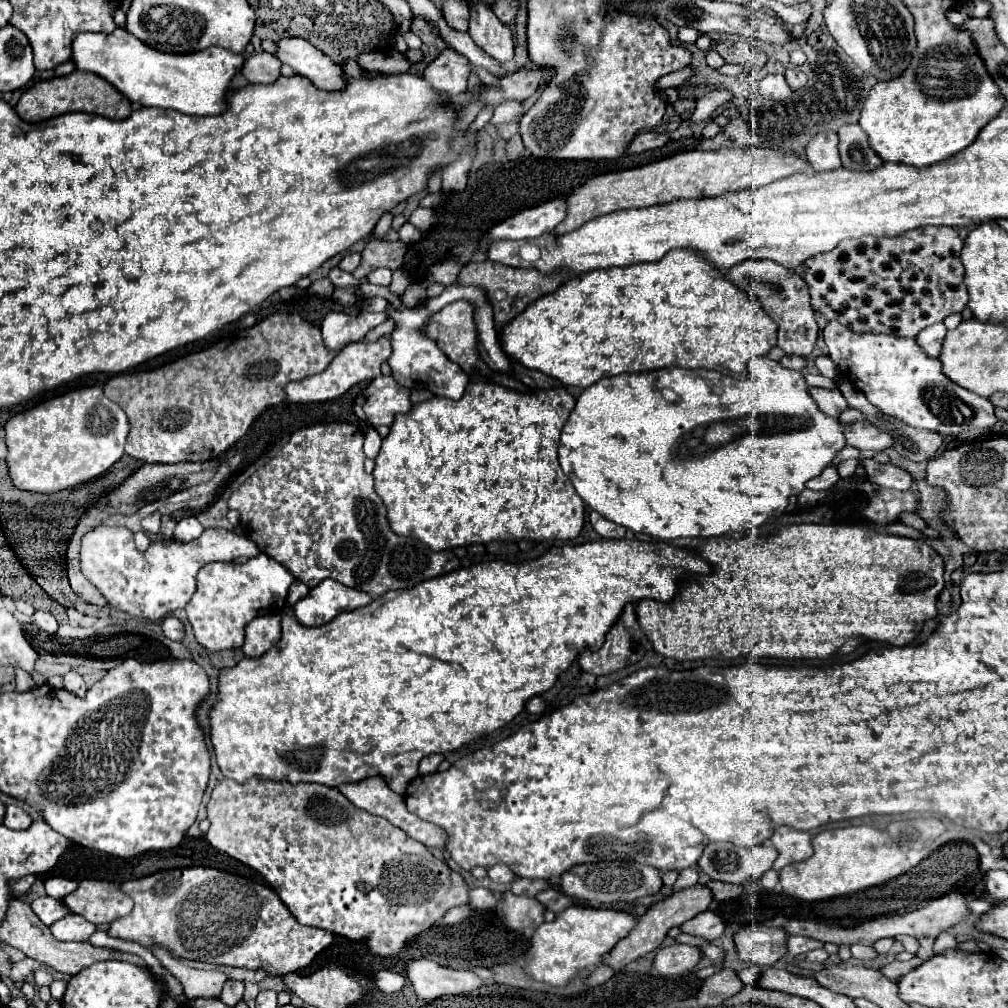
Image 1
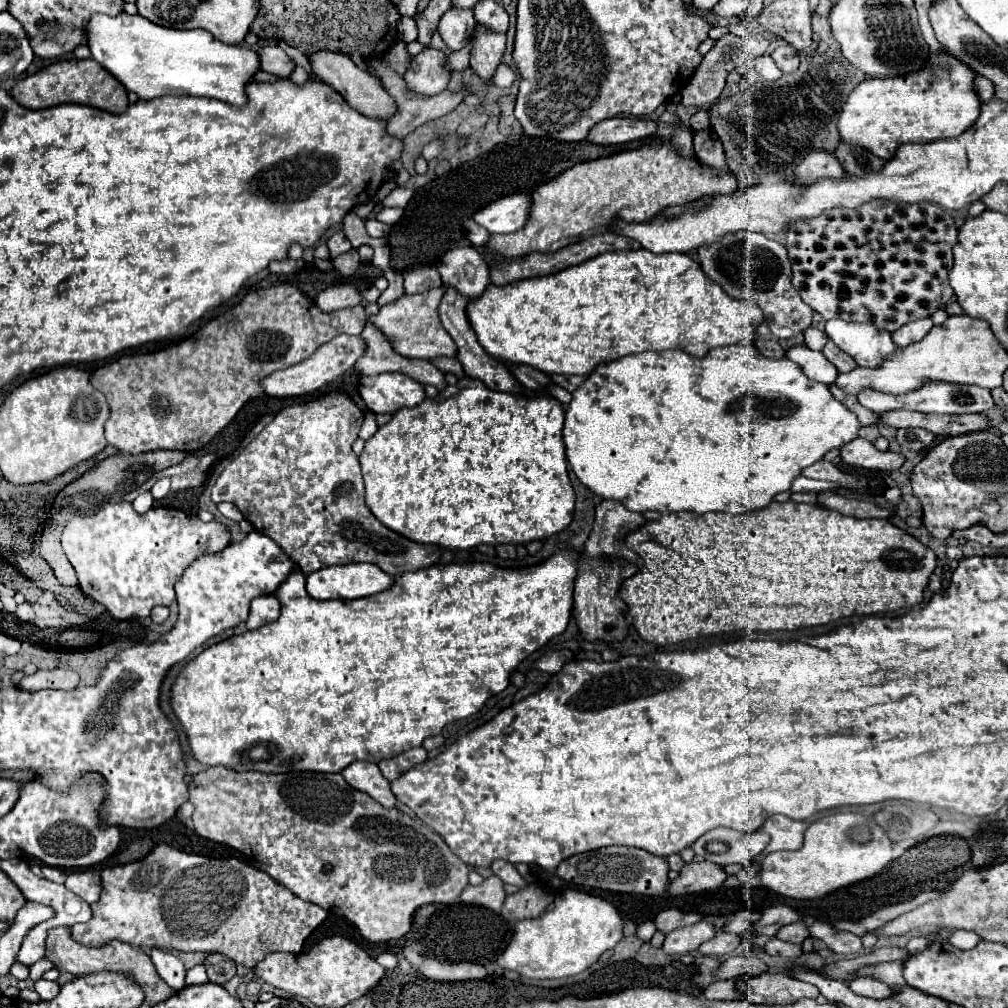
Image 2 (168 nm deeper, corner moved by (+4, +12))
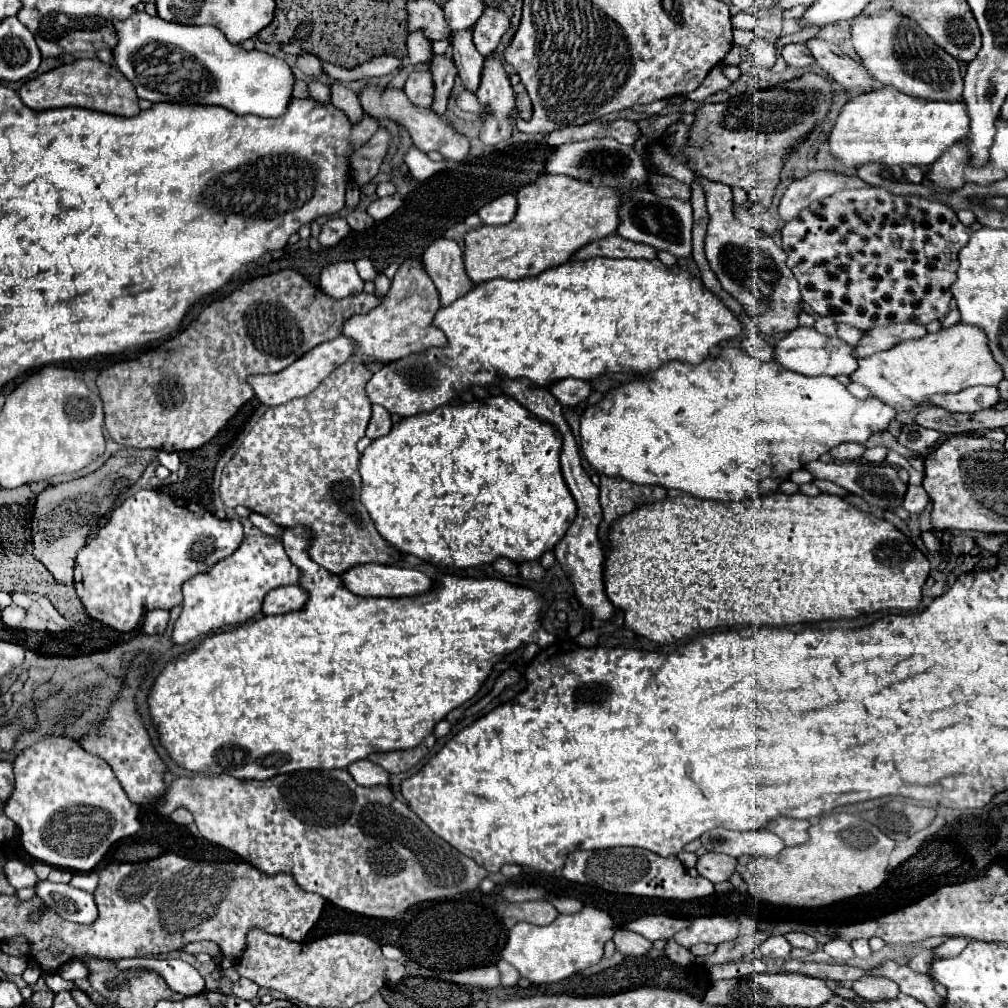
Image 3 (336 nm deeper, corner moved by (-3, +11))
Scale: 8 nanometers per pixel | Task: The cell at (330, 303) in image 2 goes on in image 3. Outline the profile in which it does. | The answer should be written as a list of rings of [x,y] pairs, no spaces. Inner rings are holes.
[[[340,261],[322,269],[320,287],[328,297],[344,299],[362,293],[364,281],[360,279],[352,261]]]

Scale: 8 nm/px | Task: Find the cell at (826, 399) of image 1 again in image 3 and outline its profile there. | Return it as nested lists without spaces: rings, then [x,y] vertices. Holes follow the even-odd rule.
[[[960,321],[938,333],[902,341],[892,349],[860,359],[850,379],[870,389],[876,399],[894,405],[896,413],[900,413],[914,409],[934,393],[956,393],[974,385],[998,385],[1004,379],[1004,371],[990,353],[986,333],[976,325]]]

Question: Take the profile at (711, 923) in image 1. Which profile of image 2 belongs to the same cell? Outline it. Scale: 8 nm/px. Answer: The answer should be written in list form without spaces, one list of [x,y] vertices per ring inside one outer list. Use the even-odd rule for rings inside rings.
[[[671,908],[671,910],[661,910],[661,912],[653,918],[653,922],[655,922],[655,926],[657,926],[657,932],[669,934],[669,932],[673,932],[673,930],[677,930],[677,928],[683,928],[683,926],[687,926],[687,924],[699,922],[701,918],[703,918],[701,914],[681,912],[681,910]]]

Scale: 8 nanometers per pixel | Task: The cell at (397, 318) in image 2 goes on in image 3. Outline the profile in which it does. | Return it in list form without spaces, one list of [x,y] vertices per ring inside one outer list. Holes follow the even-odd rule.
[[[404,261],[398,273],[392,279],[390,293],[366,315],[354,315],[344,325],[344,335],[352,337],[358,343],[356,359],[378,359],[378,361],[396,361],[414,353],[422,353],[430,347],[446,347],[446,335],[434,327],[432,319],[440,309],[438,289],[430,281],[428,273],[422,271],[420,261]]]

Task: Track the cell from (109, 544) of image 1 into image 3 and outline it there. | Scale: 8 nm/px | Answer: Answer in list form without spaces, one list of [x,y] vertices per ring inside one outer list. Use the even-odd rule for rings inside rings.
[[[142,489],[116,506],[110,521],[80,549],[74,569],[76,593],[92,619],[132,631],[144,611],[170,611],[180,605],[182,583],[232,555],[242,539],[238,519],[218,519],[194,503],[184,507],[162,491]]]

